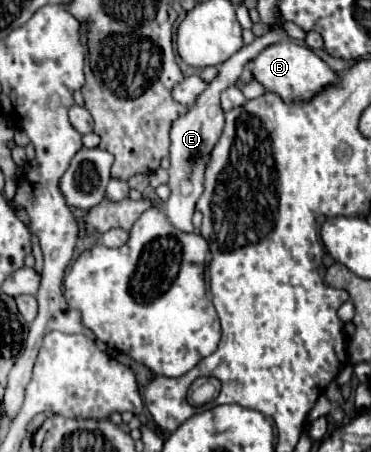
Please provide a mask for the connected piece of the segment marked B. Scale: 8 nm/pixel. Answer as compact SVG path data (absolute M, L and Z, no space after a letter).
M291 39L269 45L249 63L249 67L255 81L259 81L267 91L277 93L287 103L311 99L317 91L321 91L325 85L335 81L335 73L329 69L327 63L323 63L309 47L297 45Z

